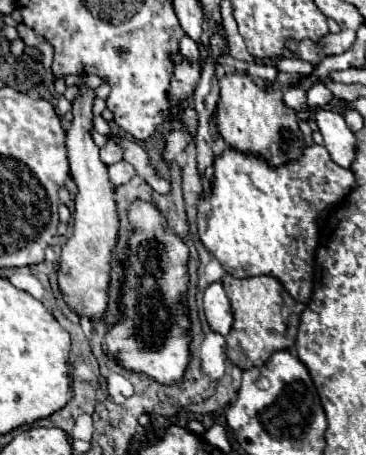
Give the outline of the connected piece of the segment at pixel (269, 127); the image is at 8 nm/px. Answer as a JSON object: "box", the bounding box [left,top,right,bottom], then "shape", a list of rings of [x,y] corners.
{"box":[217,72,305,166],"shape":[[[245,72],[225,74],[219,80],[221,98],[217,102],[217,130],[227,146],[257,154],[271,166],[281,166],[287,160],[299,158],[305,142],[297,120],[289,120],[289,108],[283,102],[283,92],[289,88],[285,82],[293,82],[293,78],[299,78],[299,74],[287,74],[287,80],[275,80],[271,88],[257,86]]]}

